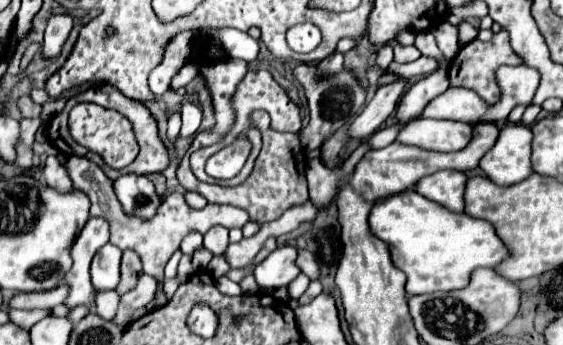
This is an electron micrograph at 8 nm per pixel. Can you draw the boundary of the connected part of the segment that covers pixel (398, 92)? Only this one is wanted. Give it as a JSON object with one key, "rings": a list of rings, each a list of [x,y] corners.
{"rings":[[[401,77],[393,83],[387,83],[385,87],[379,87],[375,97],[369,101],[369,105],[365,105],[363,113],[351,123],[349,135],[355,139],[371,137],[387,121],[387,117],[395,111],[397,103],[403,97],[407,87],[409,87],[407,77]]]}

